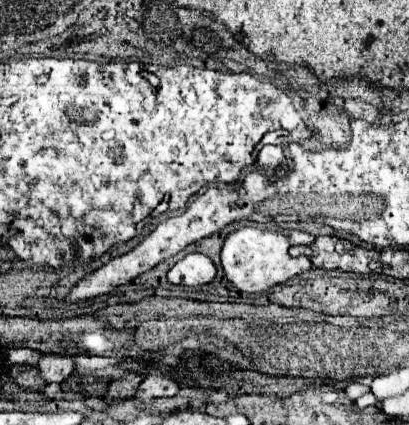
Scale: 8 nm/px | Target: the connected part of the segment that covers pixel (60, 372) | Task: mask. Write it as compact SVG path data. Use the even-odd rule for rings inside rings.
M49 353L39 361L39 371L45 383L63 383L73 371L73 359Z

